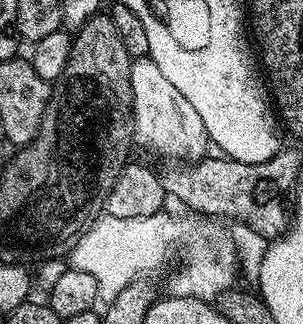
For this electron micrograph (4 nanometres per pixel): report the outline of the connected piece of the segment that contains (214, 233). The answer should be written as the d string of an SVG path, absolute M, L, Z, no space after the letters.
M182 212L154 216L101 216L70 251L71 269L90 272L100 288L101 299L115 300L131 282L160 270L180 250L184 263L168 278L167 293L173 298L201 298L204 302L219 299L221 294L237 285L238 265L234 244L223 221L200 213Z

